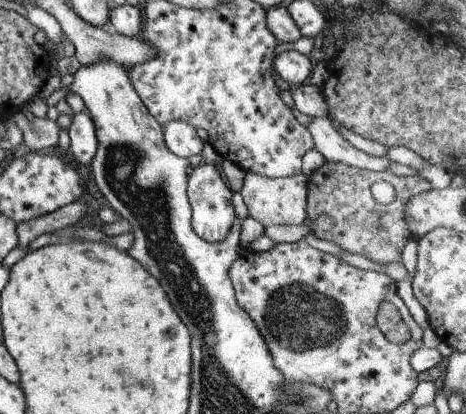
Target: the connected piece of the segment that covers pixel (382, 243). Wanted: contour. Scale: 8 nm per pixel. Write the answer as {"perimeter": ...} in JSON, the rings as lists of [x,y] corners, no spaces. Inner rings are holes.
{"perimeter":[[[326,162],[307,175],[307,206],[306,215],[312,220],[315,215],[326,214],[332,220],[332,227],[328,231],[315,229],[312,233],[315,237],[333,241],[340,245],[348,254],[361,255],[363,258],[376,263],[385,264],[392,261],[400,261],[401,251],[406,242],[412,238],[409,223],[405,218],[405,205],[412,196],[417,196],[432,190],[431,185],[420,176],[396,176],[390,172],[373,172],[370,170],[353,168],[345,163]],[[386,181],[394,189],[393,201],[387,205],[380,204],[370,194],[370,186],[373,183]]]}

